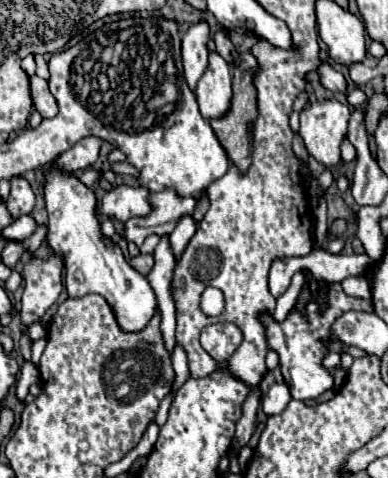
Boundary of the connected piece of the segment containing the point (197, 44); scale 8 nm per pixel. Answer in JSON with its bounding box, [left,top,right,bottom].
[181,21,209,89]

